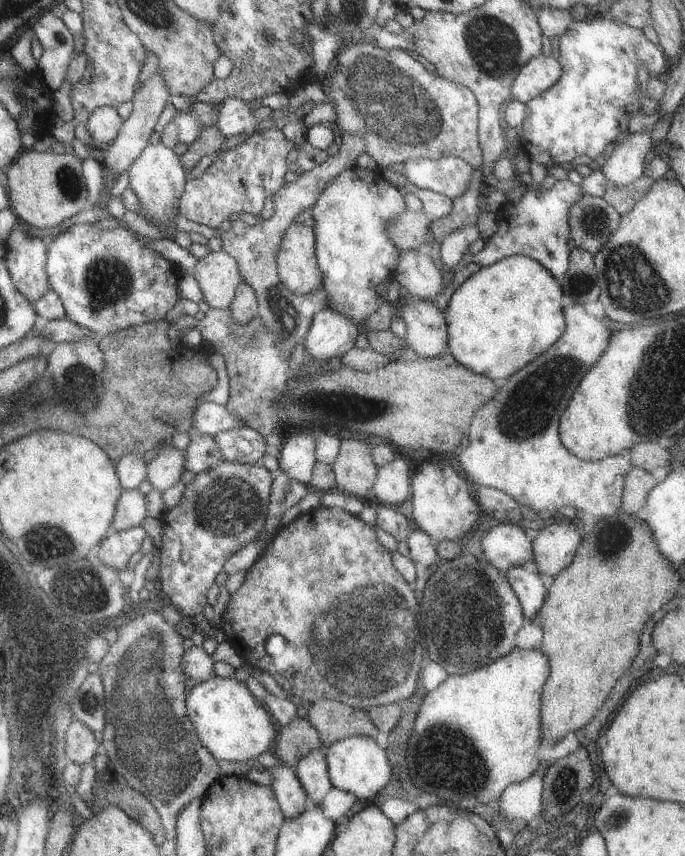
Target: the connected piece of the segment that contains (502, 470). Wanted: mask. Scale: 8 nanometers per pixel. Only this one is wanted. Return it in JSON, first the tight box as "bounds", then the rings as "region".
{"bounds":[455,303,632,520],"region":[[[581,303],[564,306],[562,315],[566,327],[551,348],[531,360],[531,364],[525,364],[525,368],[511,374],[495,396],[475,409],[466,432],[469,445],[456,451],[455,466],[471,485],[499,489],[515,499],[518,505],[532,508],[535,512],[548,510],[554,513],[561,506],[569,505],[598,520],[619,512],[623,479],[632,467],[630,460],[622,453],[596,461],[582,461],[560,443],[558,420],[583,373],[599,358],[604,348],[607,348],[612,333],[601,319],[588,314]]]}

